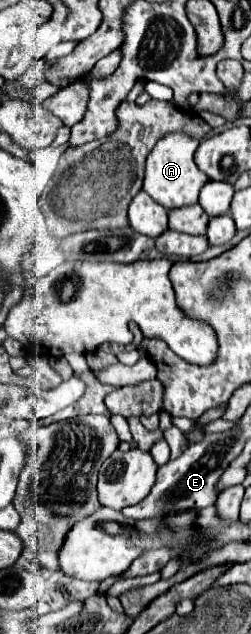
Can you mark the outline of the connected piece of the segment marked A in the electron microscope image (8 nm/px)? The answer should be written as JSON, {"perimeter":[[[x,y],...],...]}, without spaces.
{"perimeter":[[[168,133],[162,137],[154,149],[148,153],[146,159],[146,177],[144,177],[144,191],[168,211],[194,205],[198,203],[200,189],[208,183],[208,175],[204,175],[194,161],[194,153],[198,149],[198,141],[184,135],[184,133]]]}

